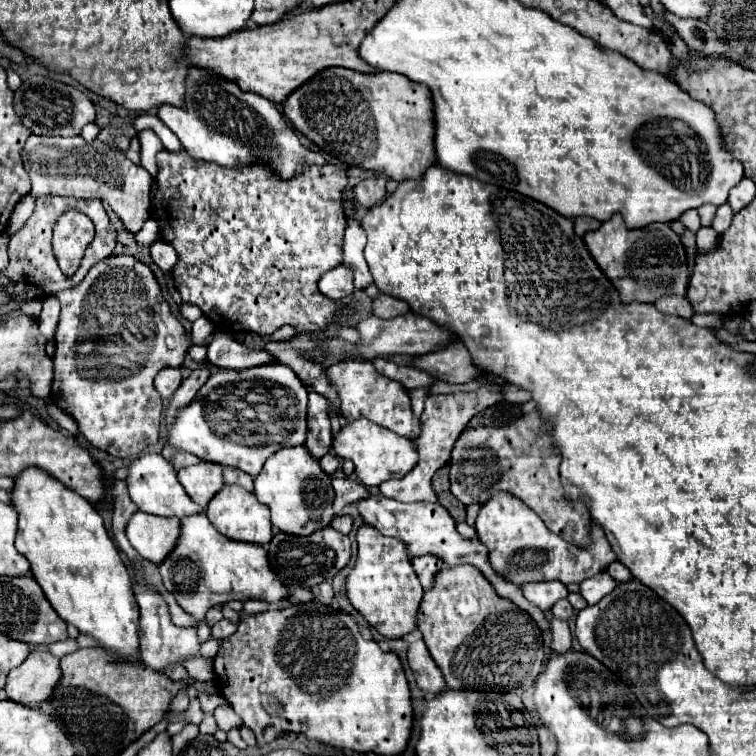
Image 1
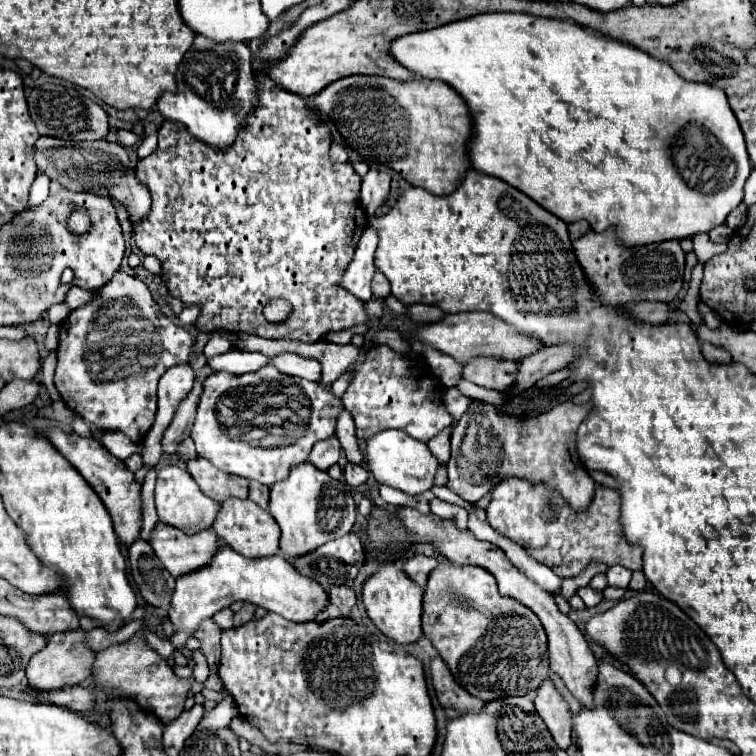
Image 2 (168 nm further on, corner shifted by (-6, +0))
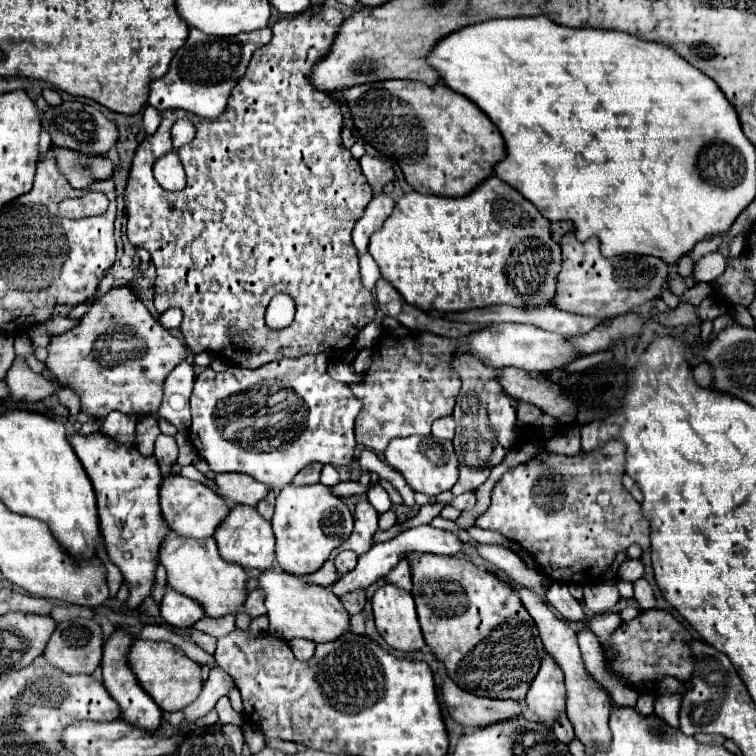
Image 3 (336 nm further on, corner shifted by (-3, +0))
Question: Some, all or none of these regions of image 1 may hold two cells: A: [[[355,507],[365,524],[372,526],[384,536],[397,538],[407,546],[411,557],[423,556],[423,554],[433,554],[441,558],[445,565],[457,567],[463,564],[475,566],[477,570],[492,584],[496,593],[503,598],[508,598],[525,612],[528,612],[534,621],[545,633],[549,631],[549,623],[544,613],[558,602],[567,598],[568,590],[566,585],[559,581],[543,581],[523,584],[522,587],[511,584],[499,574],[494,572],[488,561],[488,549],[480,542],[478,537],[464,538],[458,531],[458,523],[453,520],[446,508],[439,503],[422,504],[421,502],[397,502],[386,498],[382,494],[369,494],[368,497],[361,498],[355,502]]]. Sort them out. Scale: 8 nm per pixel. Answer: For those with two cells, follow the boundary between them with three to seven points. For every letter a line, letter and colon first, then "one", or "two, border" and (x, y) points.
A: two, border (521, 587), (521, 593), (543, 613)

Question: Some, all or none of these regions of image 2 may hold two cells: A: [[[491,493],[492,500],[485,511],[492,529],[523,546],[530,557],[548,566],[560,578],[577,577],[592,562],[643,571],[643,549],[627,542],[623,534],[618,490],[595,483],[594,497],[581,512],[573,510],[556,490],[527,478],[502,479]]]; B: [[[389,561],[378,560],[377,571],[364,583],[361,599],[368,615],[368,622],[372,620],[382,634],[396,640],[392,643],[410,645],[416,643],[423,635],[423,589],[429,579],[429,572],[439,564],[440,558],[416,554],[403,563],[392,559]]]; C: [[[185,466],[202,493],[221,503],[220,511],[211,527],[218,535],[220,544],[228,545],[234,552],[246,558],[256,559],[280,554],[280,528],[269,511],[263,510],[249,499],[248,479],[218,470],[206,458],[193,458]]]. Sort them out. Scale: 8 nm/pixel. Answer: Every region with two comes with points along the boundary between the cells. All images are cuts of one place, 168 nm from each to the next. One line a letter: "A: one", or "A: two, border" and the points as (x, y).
A: one
B: two, border (401, 563), (401, 569), (416, 584), (423, 588)
C: two, border (248, 499), (228, 497), (220, 502)

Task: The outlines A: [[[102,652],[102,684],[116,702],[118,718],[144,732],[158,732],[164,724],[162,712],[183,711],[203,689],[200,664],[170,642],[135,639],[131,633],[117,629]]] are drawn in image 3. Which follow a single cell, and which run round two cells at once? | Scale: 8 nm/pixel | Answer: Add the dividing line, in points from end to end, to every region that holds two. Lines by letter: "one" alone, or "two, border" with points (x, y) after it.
A: two, border (134, 638), (124, 656), (126, 666), (134, 675), (135, 681), (162, 711)

